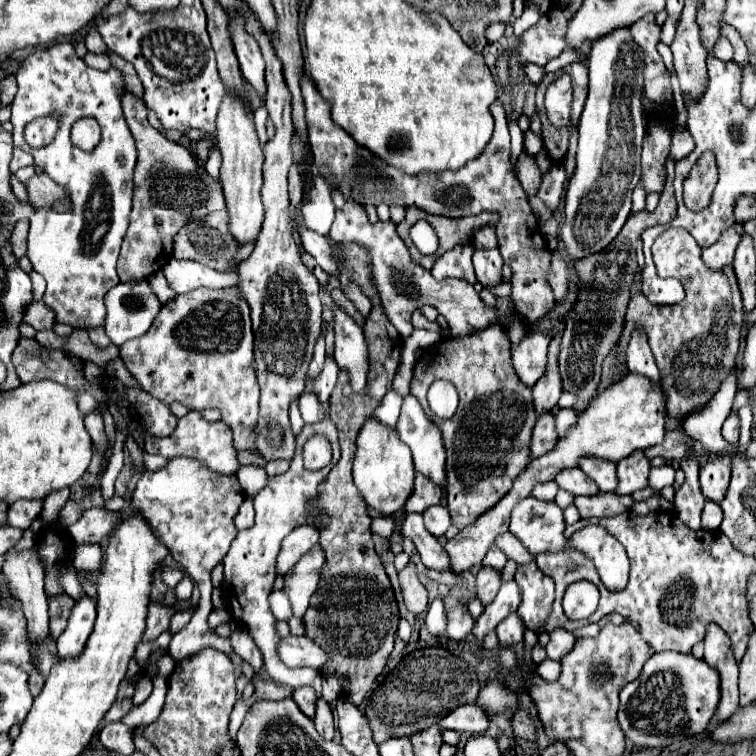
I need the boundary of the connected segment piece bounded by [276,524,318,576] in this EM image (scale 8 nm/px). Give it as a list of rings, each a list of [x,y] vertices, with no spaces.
[[[304,524],[292,530],[290,536],[282,540],[282,548],[276,558],[276,572],[284,576],[316,542],[318,542],[318,530],[314,526]]]

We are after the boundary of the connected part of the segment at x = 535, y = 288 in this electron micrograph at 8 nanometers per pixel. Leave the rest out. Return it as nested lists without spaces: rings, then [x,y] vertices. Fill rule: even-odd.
[[[302,72],[300,76],[302,96],[304,96],[304,110],[306,110],[306,126],[308,126],[308,142],[314,154],[316,166],[328,166],[332,174],[340,180],[340,192],[346,198],[356,200],[362,206],[368,204],[400,204],[400,206],[416,206],[424,212],[444,214],[444,216],[468,216],[468,214],[482,214],[482,212],[496,212],[500,214],[496,222],[496,238],[498,250],[504,258],[504,264],[512,268],[512,302],[514,312],[510,320],[504,324],[504,334],[510,344],[518,344],[528,330],[534,328],[534,322],[542,320],[554,306],[554,294],[548,288],[544,276],[550,268],[550,250],[546,240],[536,224],[536,216],[530,210],[526,194],[512,172],[510,166],[510,134],[506,112],[502,104],[496,100],[492,106],[494,114],[494,136],[488,148],[472,162],[468,162],[460,172],[440,172],[436,176],[404,176],[398,168],[388,168],[382,160],[376,160],[372,152],[360,148],[330,116],[330,100],[322,98],[310,76]]]

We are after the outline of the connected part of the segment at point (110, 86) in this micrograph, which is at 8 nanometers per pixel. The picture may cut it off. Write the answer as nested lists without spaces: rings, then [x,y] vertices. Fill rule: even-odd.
[[[58,42],[46,50],[30,54],[20,70],[16,72],[18,92],[12,102],[12,118],[14,124],[14,146],[30,152],[34,156],[34,164],[40,166],[56,184],[64,186],[70,194],[72,212],[64,214],[47,214],[47,211],[37,210],[29,219],[28,233],[28,258],[32,262],[32,268],[44,276],[48,282],[48,288],[44,292],[44,304],[50,306],[56,312],[56,322],[64,322],[72,328],[96,328],[104,324],[106,308],[104,308],[104,294],[116,286],[118,274],[116,274],[116,260],[120,252],[122,238],[128,228],[128,214],[132,210],[132,174],[136,166],[136,146],[134,138],[126,126],[122,108],[120,108],[120,92],[124,90],[124,82],[118,70],[114,72],[100,72],[94,68],[88,68],[82,58],[76,56],[74,46],[70,42]],[[42,116],[56,116],[58,118],[58,132],[54,140],[44,148],[30,148],[24,140],[24,128],[34,118]],[[90,116],[100,124],[102,140],[92,152],[76,150],[70,142],[70,128],[76,120]]]

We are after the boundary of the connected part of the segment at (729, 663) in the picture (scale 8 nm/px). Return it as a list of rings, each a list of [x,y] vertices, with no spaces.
[[[715,623],[706,630],[703,659],[720,674],[720,702],[718,716],[728,720],[738,710],[738,664],[732,652],[729,636]]]

